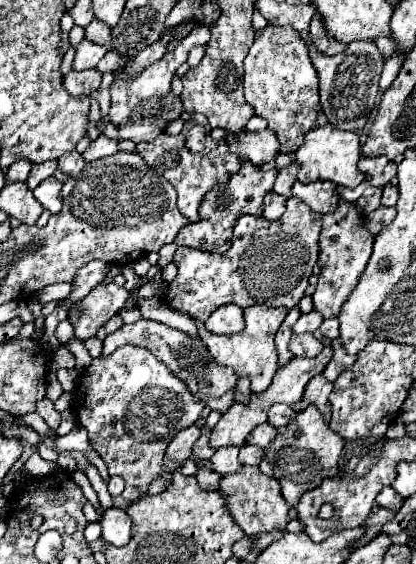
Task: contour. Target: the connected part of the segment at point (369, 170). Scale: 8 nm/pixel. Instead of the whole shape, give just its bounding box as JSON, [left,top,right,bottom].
[358,156,392,188]

